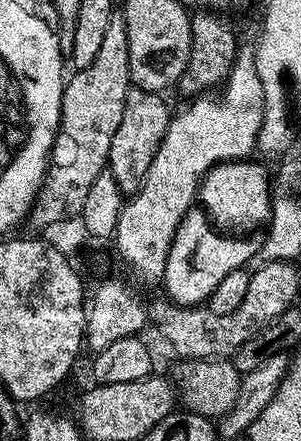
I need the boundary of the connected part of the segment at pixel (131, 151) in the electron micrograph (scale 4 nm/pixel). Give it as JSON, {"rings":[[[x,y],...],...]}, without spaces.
{"rings":[[[130,88],[123,108],[123,120],[119,120],[119,129],[111,136],[111,152],[107,163],[108,173],[112,174],[115,184],[119,184],[122,195],[132,196],[145,183],[151,160],[169,130],[171,109],[162,95],[155,90]]]}

